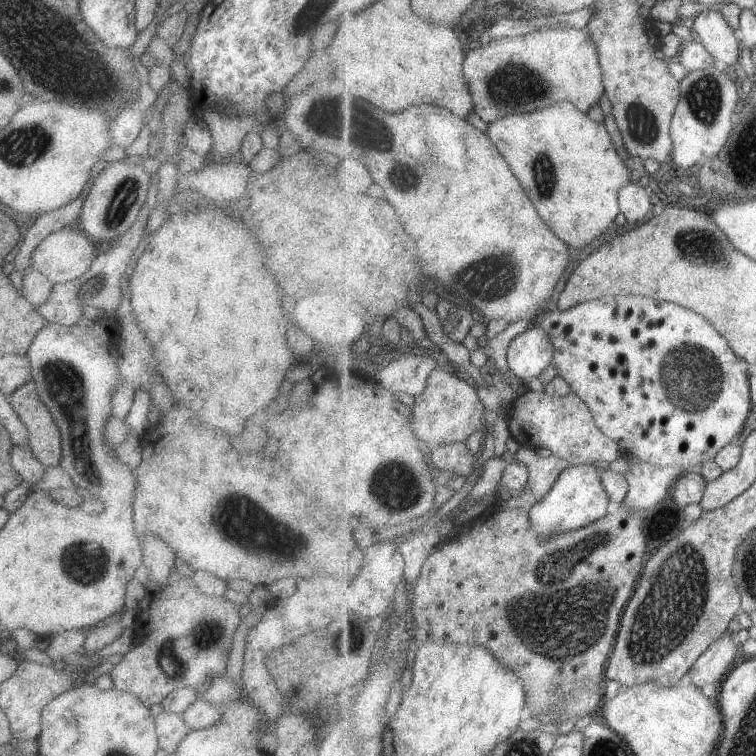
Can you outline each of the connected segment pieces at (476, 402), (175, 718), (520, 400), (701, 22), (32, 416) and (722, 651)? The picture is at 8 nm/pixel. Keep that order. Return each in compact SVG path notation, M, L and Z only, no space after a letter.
M441 368L435 369L428 380L425 390L415 398L411 408L412 415L409 420L416 437L420 438L424 447L433 445L450 445L463 443L479 426L481 418L485 416L483 402L474 390L474 384L469 380Z
M165 710L155 715L154 725L157 732L158 748L167 754L173 753L182 736L191 730L179 715Z
M527 390L513 400L509 413L507 413L506 421L510 436L513 436L519 444L533 450L547 448L552 454L568 460L571 465L589 465L591 463L605 465L617 460L619 456L623 456L620 444L615 442L608 434L605 434L604 430L601 430L588 403L575 391L571 391L564 397L554 397L547 392Z
M702 11L688 20L679 16L673 25L689 24L692 34L713 54L716 64L730 71L737 71L741 56L740 34L725 20L722 11Z
M31 380L17 387L13 394L7 398L8 403L13 407L19 420L25 425L28 432L28 450L44 467L57 467L61 458L61 437L47 407L38 397L35 383Z
M725 633L720 640L701 655L697 660L697 666L689 672L695 686L703 688L707 684L717 684L725 680L727 674L741 658L741 652L737 638L731 638Z

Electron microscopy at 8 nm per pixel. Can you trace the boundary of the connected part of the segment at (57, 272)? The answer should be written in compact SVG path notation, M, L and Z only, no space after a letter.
M67 226L48 234L32 250L31 262L33 270L40 272L53 285L67 284L79 278L96 257L95 242L77 226Z

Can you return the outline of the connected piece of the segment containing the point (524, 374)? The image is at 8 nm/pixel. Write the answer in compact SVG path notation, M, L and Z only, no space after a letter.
M539 326L518 334L509 344L507 364L511 373L524 384L537 378L554 362L554 344L546 330Z

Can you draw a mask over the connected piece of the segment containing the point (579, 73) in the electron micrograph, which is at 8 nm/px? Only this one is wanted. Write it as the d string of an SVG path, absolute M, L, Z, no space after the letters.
M543 29L525 36L493 39L466 54L464 75L472 90L474 110L488 125L510 114L543 110L561 101L572 102L579 110L587 112L605 94L599 53L592 35L583 29Z

